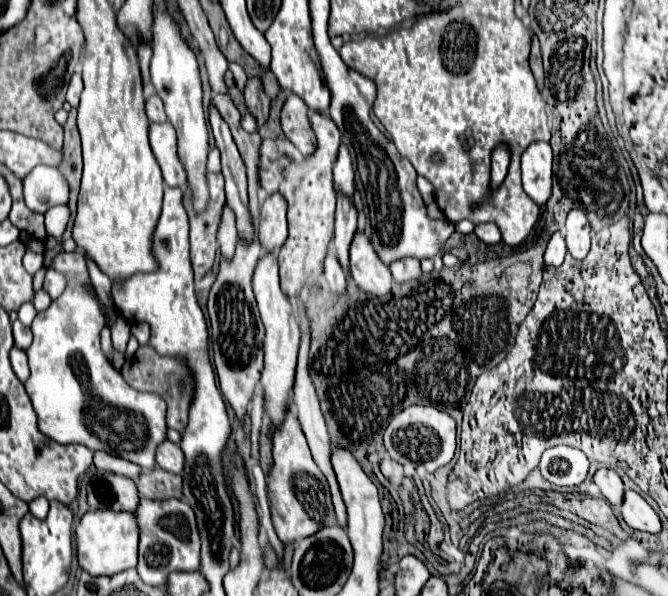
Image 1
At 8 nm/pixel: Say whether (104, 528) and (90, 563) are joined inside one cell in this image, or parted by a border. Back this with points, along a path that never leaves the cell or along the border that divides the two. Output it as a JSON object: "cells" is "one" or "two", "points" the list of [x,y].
{"cells":"one","points":[[93,546]]}

